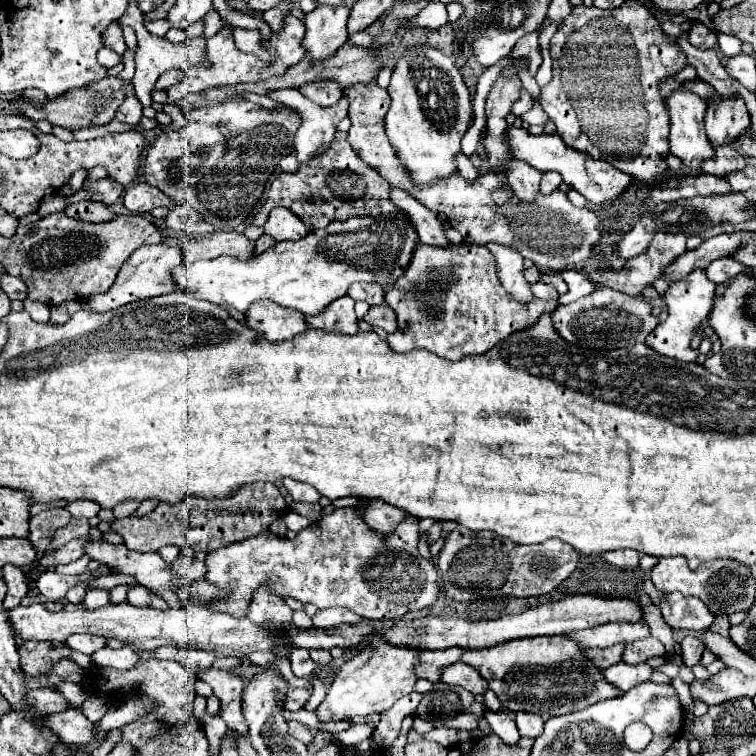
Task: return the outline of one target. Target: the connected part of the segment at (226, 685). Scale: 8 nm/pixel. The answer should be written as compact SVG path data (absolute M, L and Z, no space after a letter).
M216 667L202 669L196 673L196 677L214 689L214 695L220 699L220 717L226 721L226 725L230 729L240 729L246 737L248 725L244 725L244 715L240 707L240 693L244 689L242 679L238 679L228 669L216 669Z

